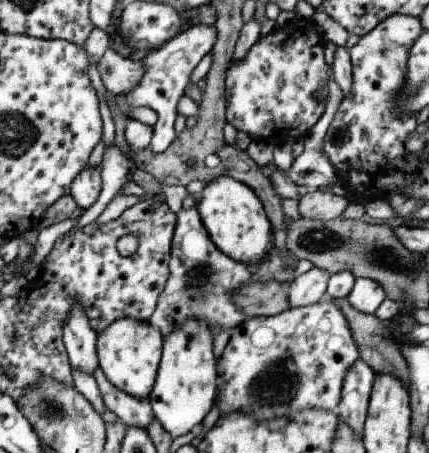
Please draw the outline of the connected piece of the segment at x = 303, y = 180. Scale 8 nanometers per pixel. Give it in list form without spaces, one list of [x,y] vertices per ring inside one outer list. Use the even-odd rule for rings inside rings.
[[[329,78],[327,82],[327,90],[329,91],[329,96],[324,104],[324,115],[318,120],[318,123],[313,127],[310,135],[304,139],[304,152],[293,161],[292,168],[290,168],[290,174],[288,177],[299,187],[306,186],[309,191],[316,191],[319,188],[324,188],[335,184],[338,181],[336,170],[334,166],[330,163],[329,157],[326,156],[323,150],[323,141],[326,137],[328,128],[332,123],[333,117],[342,103],[343,93],[341,87],[336,83],[335,79]]]

